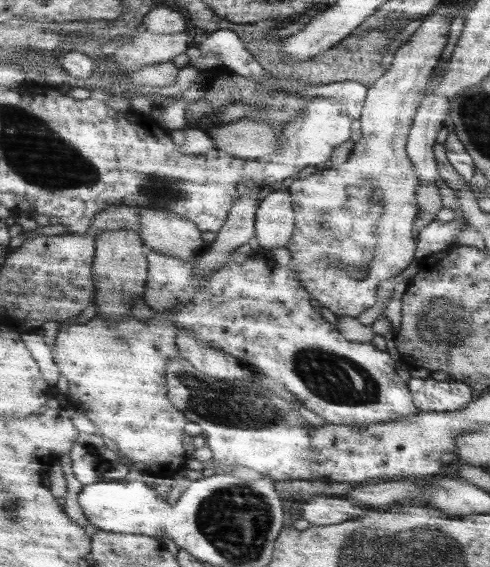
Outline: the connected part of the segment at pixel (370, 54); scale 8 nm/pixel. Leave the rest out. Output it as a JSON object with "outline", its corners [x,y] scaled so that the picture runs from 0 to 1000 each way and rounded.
{"outline":[[[767,51],[731,55],[731,58],[718,58],[714,65],[706,65],[694,79],[686,79],[686,86],[673,86],[673,90],[649,97],[645,108],[665,111],[665,146],[727,143],[755,157],[784,132],[784,122],[776,118],[776,97],[771,97],[771,90],[784,79],[788,79],[788,69],[784,69],[780,55],[767,55]]]}

